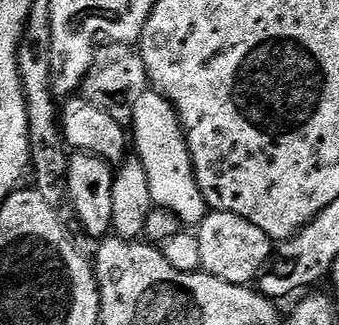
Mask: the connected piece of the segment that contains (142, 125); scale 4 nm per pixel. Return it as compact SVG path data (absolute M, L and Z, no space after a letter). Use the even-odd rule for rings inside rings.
M141 92L140 98L134 103L130 122L130 141L134 146L135 160L144 168L153 206L171 213L181 226L199 227L210 210L196 182L184 128L180 126L176 108L168 102L163 93L151 92Z

